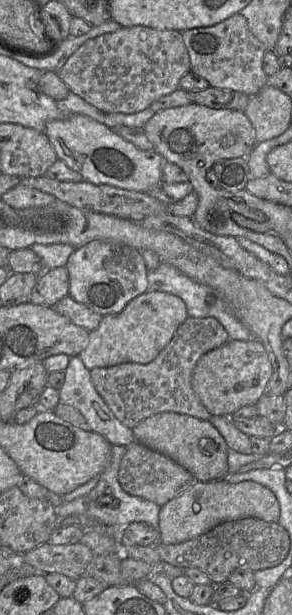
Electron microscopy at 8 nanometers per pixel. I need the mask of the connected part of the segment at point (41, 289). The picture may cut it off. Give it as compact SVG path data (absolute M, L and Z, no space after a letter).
M66 267L46 269L38 277L30 302L53 307L67 295L69 295L69 275Z

